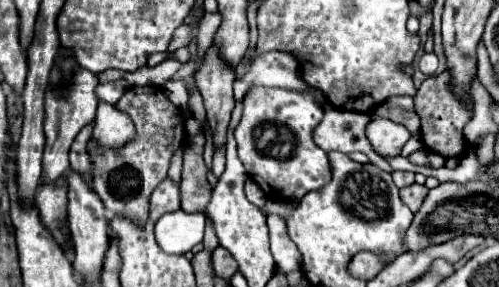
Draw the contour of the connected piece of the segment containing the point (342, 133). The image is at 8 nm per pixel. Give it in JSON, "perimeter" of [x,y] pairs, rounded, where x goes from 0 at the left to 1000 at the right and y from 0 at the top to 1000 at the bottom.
{"perimeter":[[[685,380],[657,387],[645,415],[645,429],[629,449],[629,491],[653,533],[725,526],[737,547],[749,547],[754,533],[729,470],[737,422],[741,422],[741,408],[725,401],[725,394],[685,387]]]}

